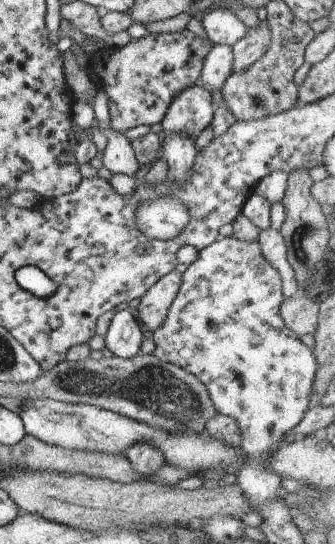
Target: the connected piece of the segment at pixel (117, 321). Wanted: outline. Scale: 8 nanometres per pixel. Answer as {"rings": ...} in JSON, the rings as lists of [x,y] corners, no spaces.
{"rings":[[[129,309],[115,310],[107,324],[104,347],[114,357],[128,359],[140,353],[143,328],[137,324]]]}

